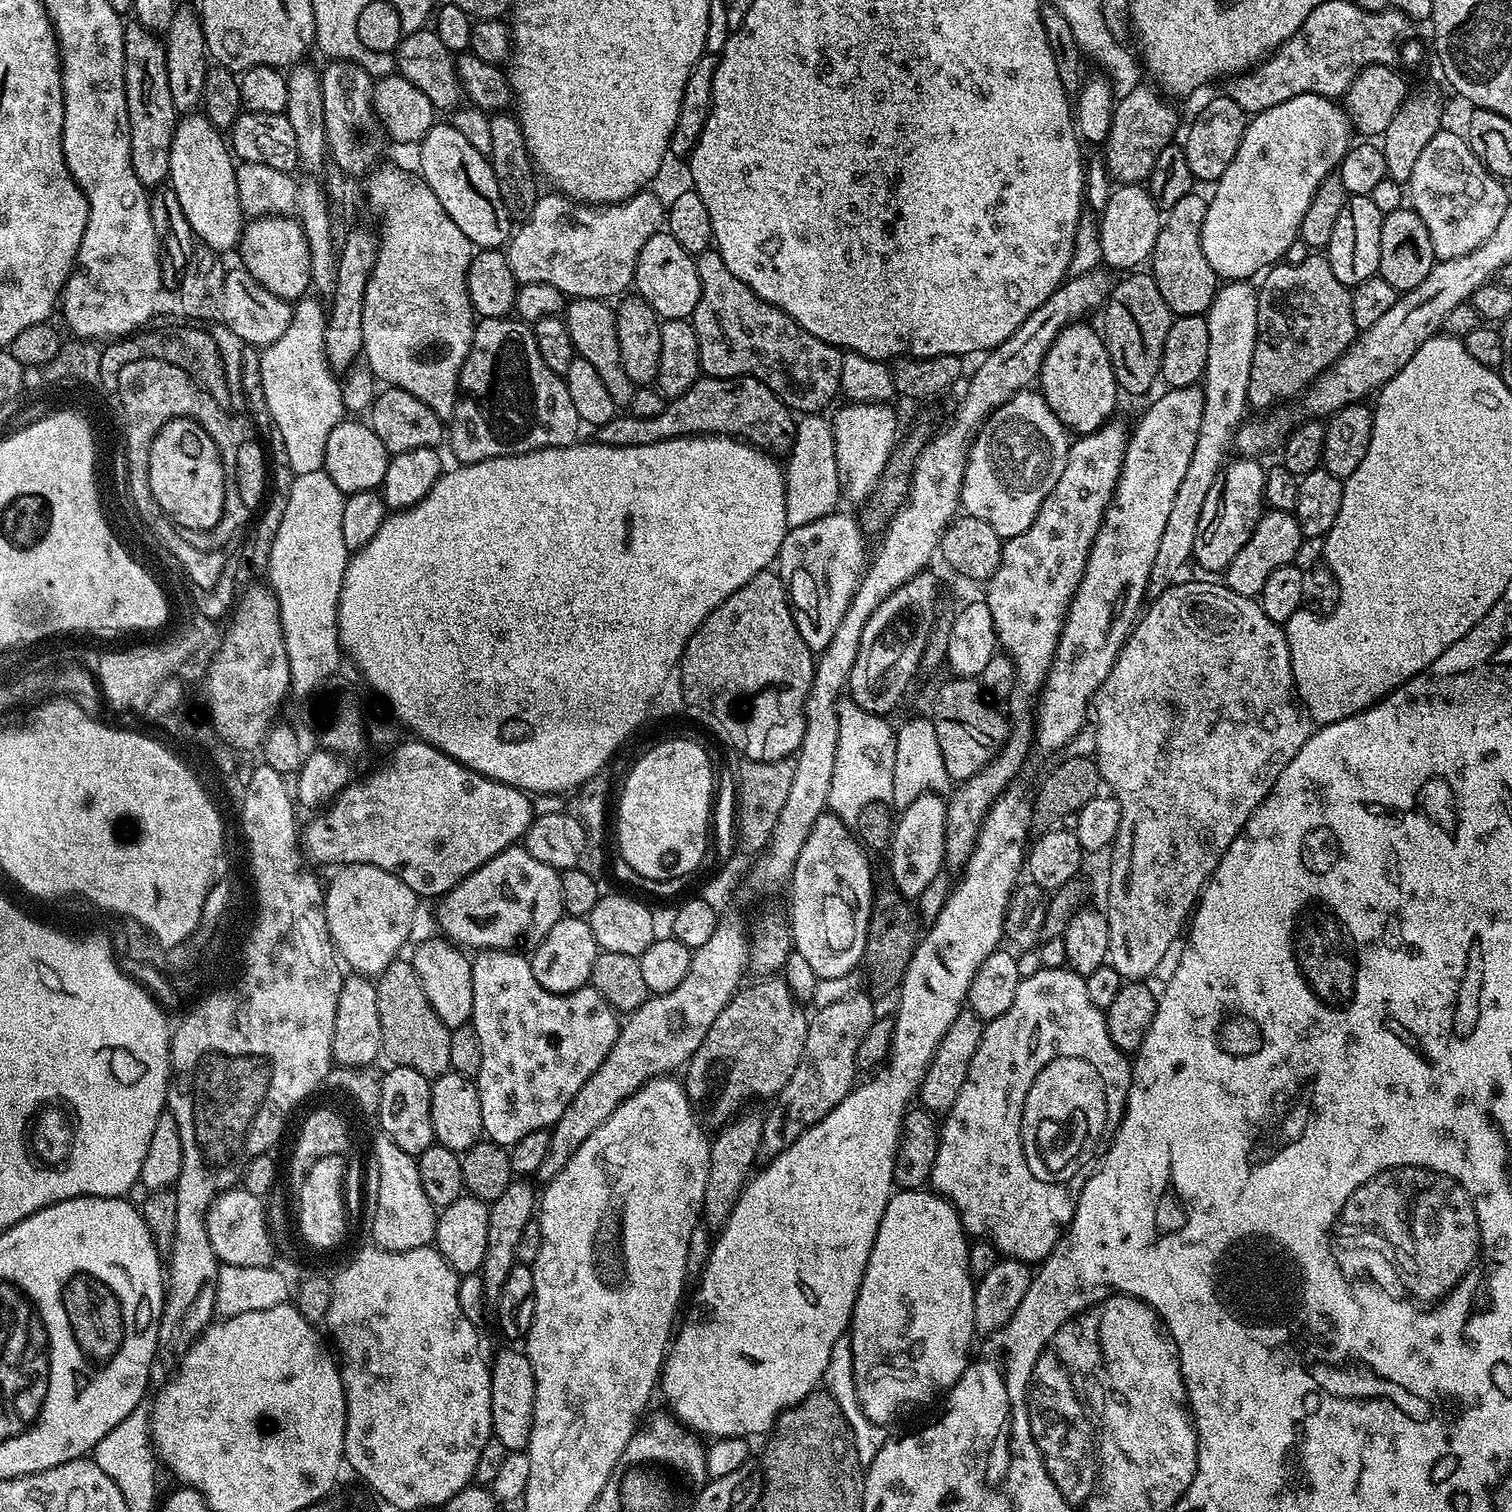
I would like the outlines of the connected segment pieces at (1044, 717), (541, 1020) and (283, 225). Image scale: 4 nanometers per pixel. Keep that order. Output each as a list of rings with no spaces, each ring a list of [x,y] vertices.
[[[1199,387],[1168,388],[1141,414],[1136,429],[1131,429],[1116,490],[1092,543],[1084,576],[1064,616],[1052,665],[1038,693],[1040,705],[1034,715],[1037,749],[1044,752],[1067,749],[1076,732],[1085,727],[1090,701],[1106,682],[1141,615],[1154,554],[1158,554],[1158,542],[1162,530],[1166,530],[1174,493],[1186,475],[1190,458],[1194,458],[1203,405],[1204,393]]]
[[[486,948],[477,951],[471,957],[471,961],[472,977],[474,978],[474,1010],[470,1023],[472,1029],[478,1034],[482,1046],[482,1066],[474,1078],[474,1083],[478,1090],[478,1102],[482,1106],[484,1136],[494,1144],[510,1146],[514,1142],[526,1138],[526,1134],[551,1129],[552,1125],[558,1122],[558,1118],[562,1118],[566,1106],[570,1106],[570,1102],[574,1102],[574,1094],[578,1094],[578,1090],[582,1090],[586,1078],[590,1078],[590,1074],[594,1074],[594,1070],[598,1070],[598,1066],[602,1066],[602,1062],[606,1062],[606,1054],[610,1054],[610,1050],[618,1038],[622,1020],[616,1009],[611,1008],[606,1002],[606,998],[602,998],[602,994],[598,994],[598,990],[594,987],[585,986],[561,996],[546,990],[546,986],[542,986],[539,984],[538,978],[534,978],[531,959],[519,951]]]
[[[291,215],[249,219],[240,234],[239,252],[239,263],[262,286],[266,286],[270,294],[278,294],[278,298],[296,302],[307,293],[304,291],[309,291],[312,283],[310,250],[299,219]]]

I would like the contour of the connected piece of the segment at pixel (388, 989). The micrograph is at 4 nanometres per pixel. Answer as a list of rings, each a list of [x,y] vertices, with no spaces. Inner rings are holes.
[[[407,959],[393,960],[386,970],[381,972],[375,981],[378,994],[378,1018],[382,1022],[382,1052],[392,1059],[393,1065],[410,1070],[418,1070],[418,1074],[435,1078],[451,1069],[450,1062],[450,1029],[434,1014],[434,1006],[426,998],[426,990],[422,990],[422,982],[418,982],[418,974]]]

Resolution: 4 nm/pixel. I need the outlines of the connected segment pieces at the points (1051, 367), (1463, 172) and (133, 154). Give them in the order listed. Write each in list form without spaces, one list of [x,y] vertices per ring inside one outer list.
[[[1088,322],[1063,328],[1058,338],[1054,338],[1040,367],[1038,391],[1069,433],[1093,432],[1109,423],[1116,408],[1118,385],[1103,335],[1097,329],[1095,332]]]
[[[1442,130],[1426,142],[1426,150],[1418,157],[1418,163],[1414,165],[1414,174],[1410,174],[1406,185],[1406,196],[1411,208],[1426,222],[1426,230],[1430,230],[1430,242],[1434,242],[1434,254],[1437,260],[1449,260],[1450,258],[1462,258],[1462,254],[1470,254],[1470,250],[1478,250],[1494,229],[1498,222],[1502,222],[1502,214],[1506,214],[1506,206],[1510,203],[1510,196],[1503,183],[1497,180],[1484,164],[1474,154],[1467,139],[1456,132]]]
[[[135,22],[125,23],[124,26],[124,89],[126,90],[126,110],[130,118],[130,162],[134,166],[134,174],[138,174],[138,178],[145,186],[163,185],[168,180],[168,171],[170,170],[170,142],[174,138],[178,113],[174,106],[174,101],[170,99],[170,78],[166,70],[166,50],[164,49],[163,39],[157,33],[150,32],[148,29],[143,28],[141,24]]]

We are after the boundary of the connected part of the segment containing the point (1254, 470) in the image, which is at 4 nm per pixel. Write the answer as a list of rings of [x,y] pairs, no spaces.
[[[1235,458],[1236,460],[1229,459],[1224,467],[1220,469],[1218,478],[1214,478],[1214,486],[1210,486],[1210,494],[1206,494],[1206,503],[1202,505],[1202,518],[1198,518],[1198,534],[1194,538],[1194,550],[1192,551],[1192,560],[1200,568],[1205,568],[1208,572],[1216,572],[1216,574],[1223,573],[1224,569],[1230,566],[1230,562],[1234,562],[1234,558],[1238,554],[1238,550],[1242,550],[1242,546],[1246,546],[1246,542],[1250,538],[1250,534],[1254,534],[1256,524],[1259,522],[1260,517],[1266,511],[1264,502],[1264,474],[1266,471],[1265,465],[1260,465],[1261,462],[1256,458]]]

